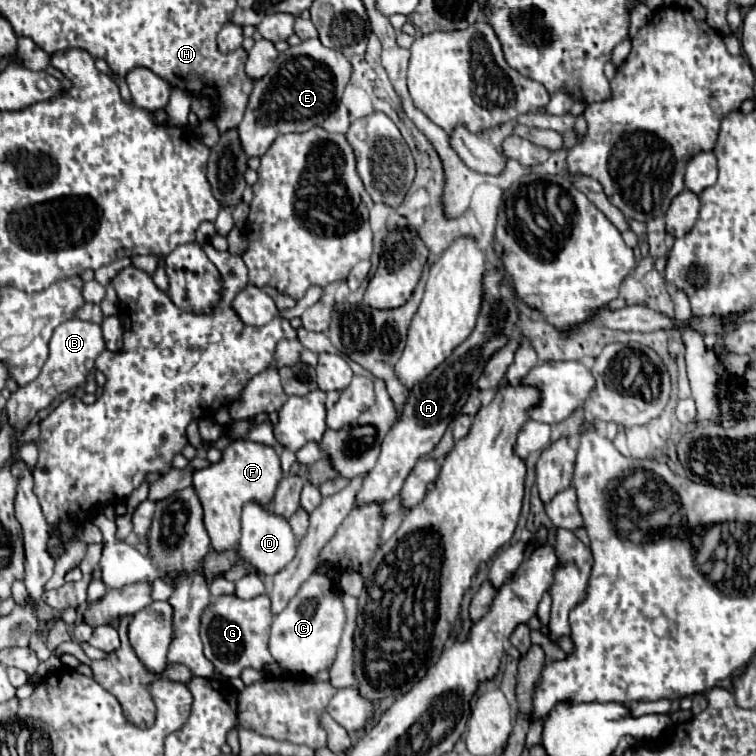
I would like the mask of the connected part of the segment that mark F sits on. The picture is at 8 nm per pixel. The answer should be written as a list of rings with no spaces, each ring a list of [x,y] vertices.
[[[233,440],[223,450],[221,462],[211,464],[193,474],[193,488],[203,504],[205,528],[215,550],[229,550],[237,546],[243,504],[251,500],[271,502],[271,498],[275,496],[275,486],[279,484],[281,476],[283,476],[281,464],[275,450],[267,444],[251,440]]]

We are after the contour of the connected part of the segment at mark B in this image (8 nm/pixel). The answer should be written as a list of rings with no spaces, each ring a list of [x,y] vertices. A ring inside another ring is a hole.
[[[71,318],[63,324],[59,324],[51,336],[51,342],[49,342],[49,358],[41,370],[41,374],[25,384],[25,386],[19,386],[9,402],[7,402],[7,414],[9,414],[9,422],[11,426],[17,430],[17,434],[21,430],[25,430],[29,426],[29,422],[33,420],[33,416],[41,410],[41,408],[47,408],[53,398],[57,398],[59,394],[71,390],[71,388],[77,388],[79,384],[83,384],[87,380],[87,374],[93,370],[95,366],[95,358],[105,350],[105,342],[103,342],[103,334],[101,334],[101,326],[95,324],[95,322],[85,322],[85,320],[79,320],[79,318]]]

